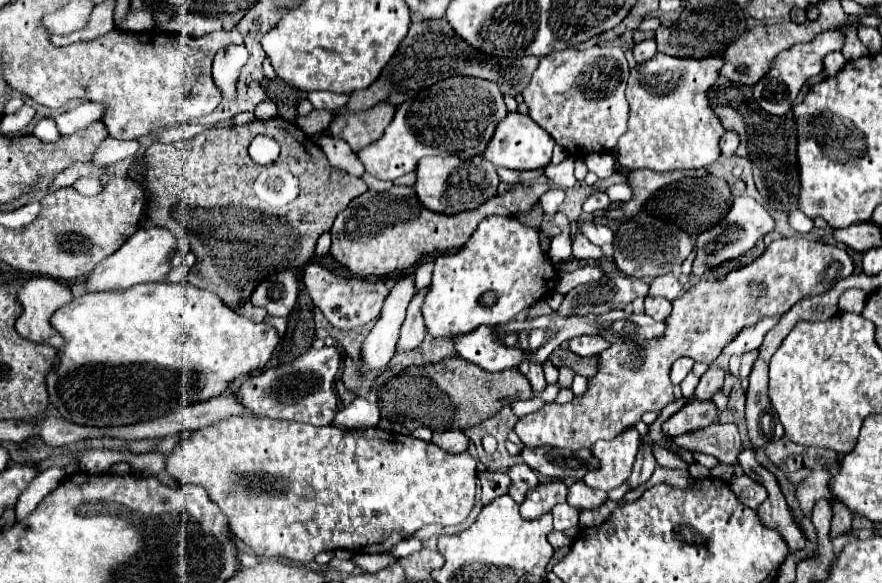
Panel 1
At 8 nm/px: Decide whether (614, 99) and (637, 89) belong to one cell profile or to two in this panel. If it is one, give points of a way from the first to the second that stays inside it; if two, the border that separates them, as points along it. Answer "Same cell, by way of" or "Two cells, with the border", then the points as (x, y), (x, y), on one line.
Two cells, with the border (614, 153), (620, 137), (627, 131), (629, 103), (625, 92), (631, 69)

